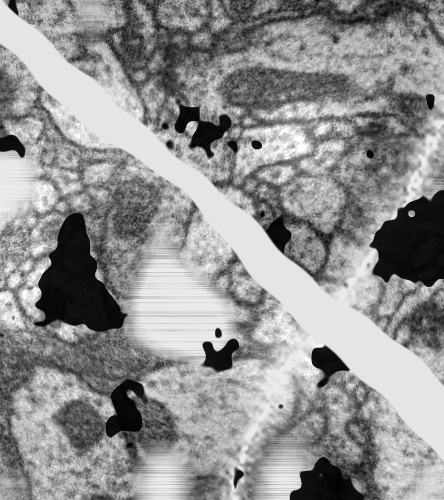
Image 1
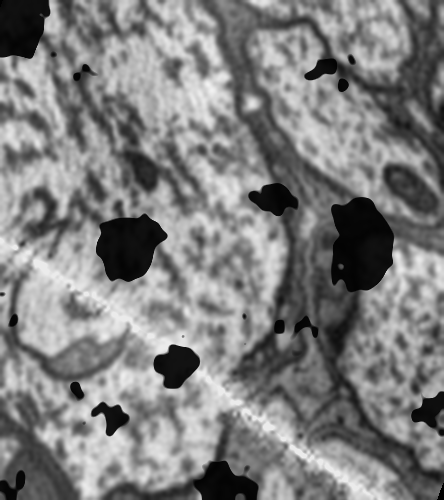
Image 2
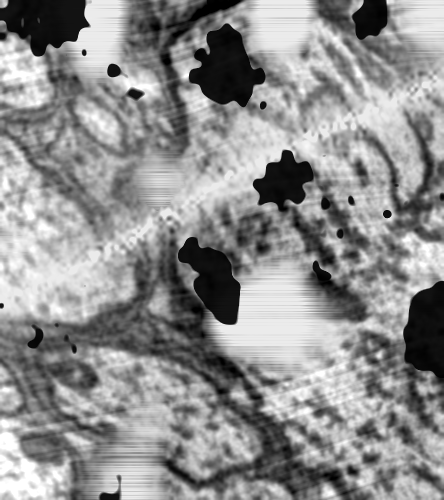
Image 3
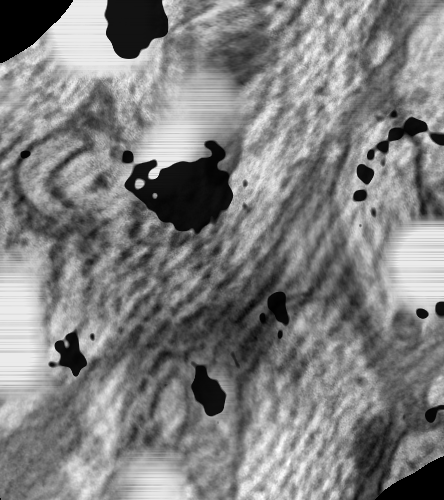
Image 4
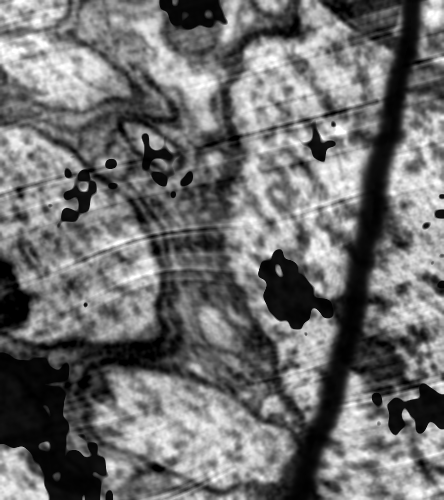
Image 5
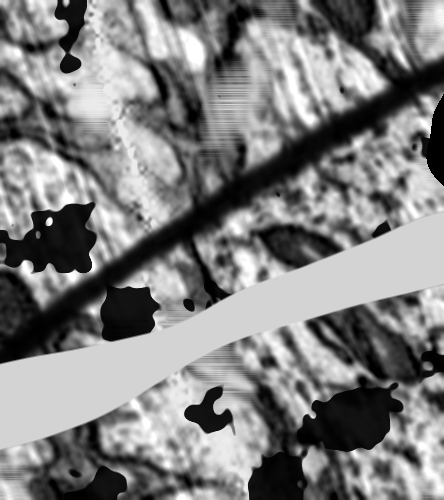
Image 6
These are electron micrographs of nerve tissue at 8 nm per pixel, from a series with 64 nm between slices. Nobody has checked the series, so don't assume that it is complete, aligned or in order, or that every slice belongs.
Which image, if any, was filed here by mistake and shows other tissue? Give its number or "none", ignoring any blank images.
1

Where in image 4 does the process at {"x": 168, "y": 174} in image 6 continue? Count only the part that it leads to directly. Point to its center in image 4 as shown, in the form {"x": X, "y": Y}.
{"x": 170, "y": 412}

